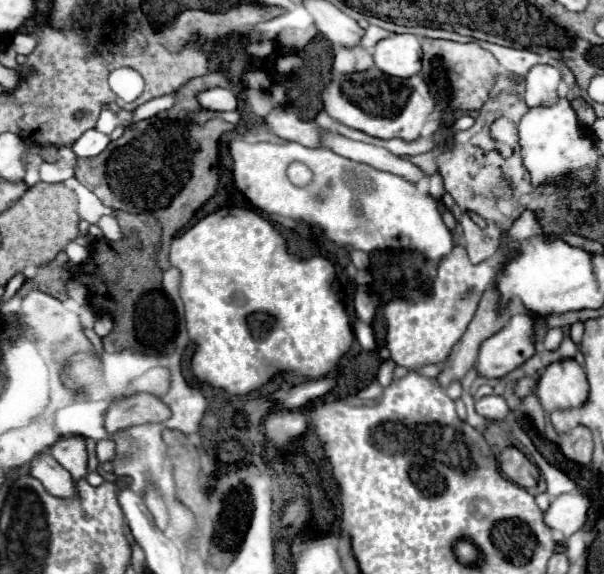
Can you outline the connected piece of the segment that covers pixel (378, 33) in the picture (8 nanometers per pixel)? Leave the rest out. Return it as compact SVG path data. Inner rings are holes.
M369 26L367 32L365 32L365 36L363 36L361 46L363 46L363 48L373 48L379 40L383 40L383 38L387 38L387 36L391 36L391 32L387 32L387 30L379 28L379 26Z

